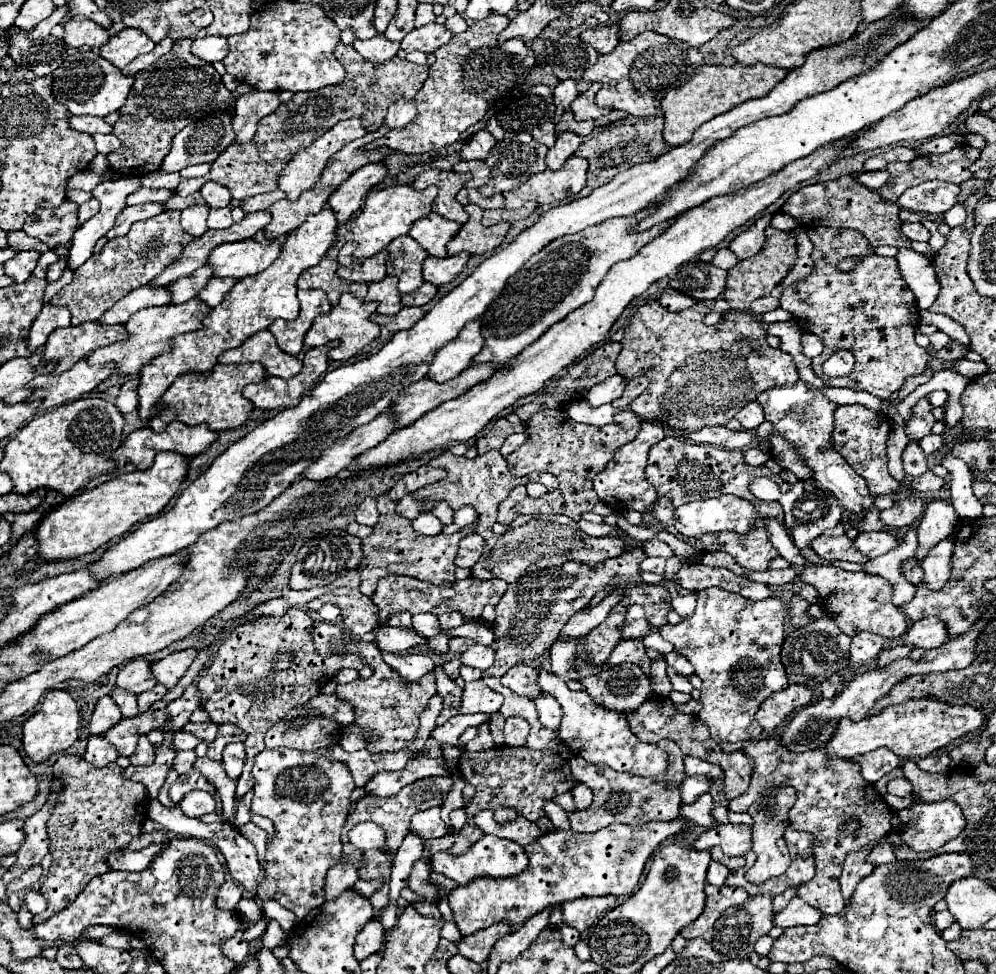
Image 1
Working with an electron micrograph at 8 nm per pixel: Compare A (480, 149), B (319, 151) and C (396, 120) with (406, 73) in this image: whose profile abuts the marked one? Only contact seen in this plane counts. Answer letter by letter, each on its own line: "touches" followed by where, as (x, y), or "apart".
A: apart
B: touches (316, 139)
C: touches (391, 104)

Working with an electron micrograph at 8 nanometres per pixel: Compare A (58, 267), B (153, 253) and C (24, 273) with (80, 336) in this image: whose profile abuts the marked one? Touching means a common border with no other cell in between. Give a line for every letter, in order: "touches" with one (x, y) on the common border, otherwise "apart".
A: apart
B: touches (83, 322)
C: apart

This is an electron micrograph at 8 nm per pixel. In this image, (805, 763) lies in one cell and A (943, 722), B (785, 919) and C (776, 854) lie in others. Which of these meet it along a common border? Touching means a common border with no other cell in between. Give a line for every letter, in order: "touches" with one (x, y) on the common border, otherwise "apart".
A: touches (835, 755)
B: touches (809, 904)
C: touches (777, 785)

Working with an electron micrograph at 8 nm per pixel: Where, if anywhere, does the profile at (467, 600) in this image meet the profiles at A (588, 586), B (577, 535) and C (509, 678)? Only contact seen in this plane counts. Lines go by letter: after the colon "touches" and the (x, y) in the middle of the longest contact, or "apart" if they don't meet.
A: touches (501, 596)
B: touches (491, 579)
C: apart

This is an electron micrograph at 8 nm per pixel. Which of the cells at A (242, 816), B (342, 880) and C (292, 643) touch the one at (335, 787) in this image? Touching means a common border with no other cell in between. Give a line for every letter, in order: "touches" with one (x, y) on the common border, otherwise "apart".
A: touches (250, 801)
B: touches (326, 878)
C: touches (252, 769)

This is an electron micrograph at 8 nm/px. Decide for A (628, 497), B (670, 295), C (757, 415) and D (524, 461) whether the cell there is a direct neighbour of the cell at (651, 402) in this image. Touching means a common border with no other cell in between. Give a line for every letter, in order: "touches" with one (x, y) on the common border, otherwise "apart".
A: touches (655, 422)
B: touches (675, 311)
C: touches (743, 406)
D: touches (635, 413)

